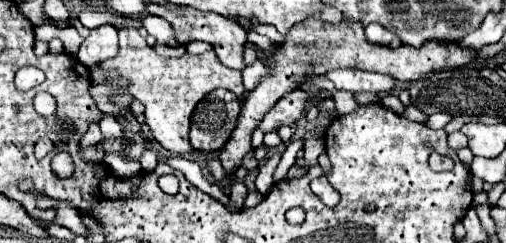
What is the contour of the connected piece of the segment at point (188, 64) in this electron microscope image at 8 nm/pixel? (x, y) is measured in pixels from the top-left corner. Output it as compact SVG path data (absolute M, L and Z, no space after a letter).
M138 30L120 32L118 56L112 60L104 60L102 64L94 64L88 70L90 70L90 80L94 84L106 84L108 72L116 72L116 76L122 76L128 82L128 92L144 104L146 124L152 130L154 138L162 144L162 148L176 154L192 152L192 146L188 140L190 116L194 106L208 92L216 88L226 88L234 92L238 98L246 94L246 88L242 84L242 72L226 68L218 60L218 56L214 56L214 50L208 50L200 56L184 54L182 58L160 58L138 34Z

